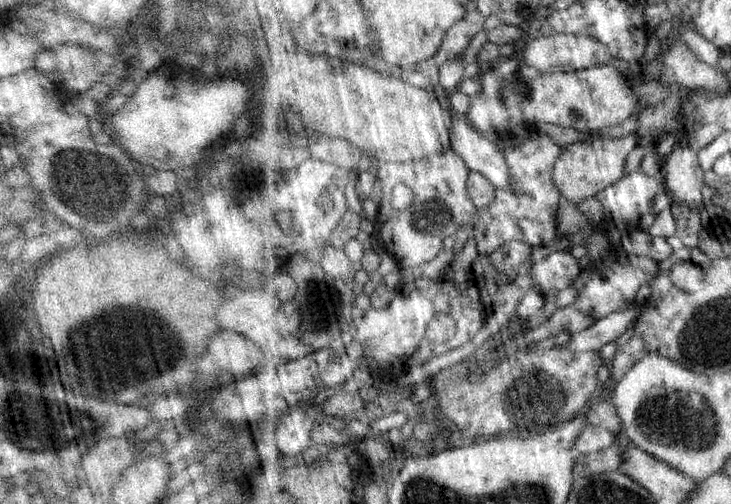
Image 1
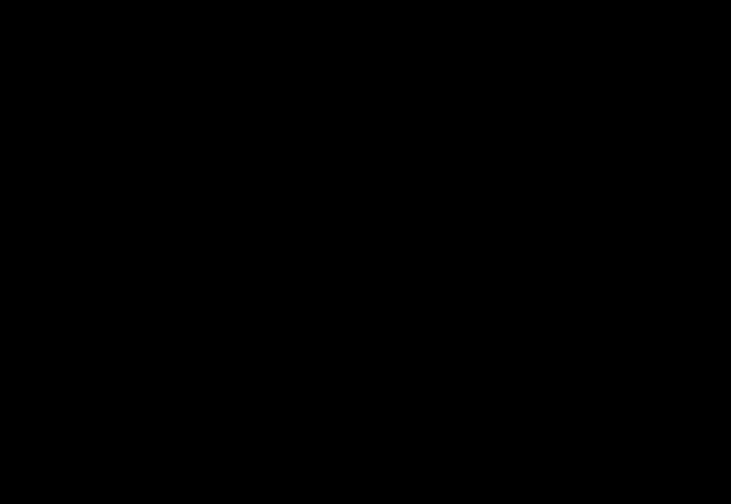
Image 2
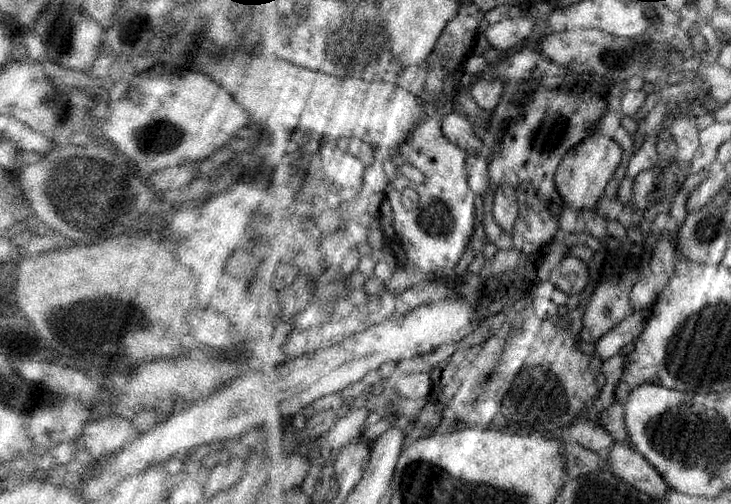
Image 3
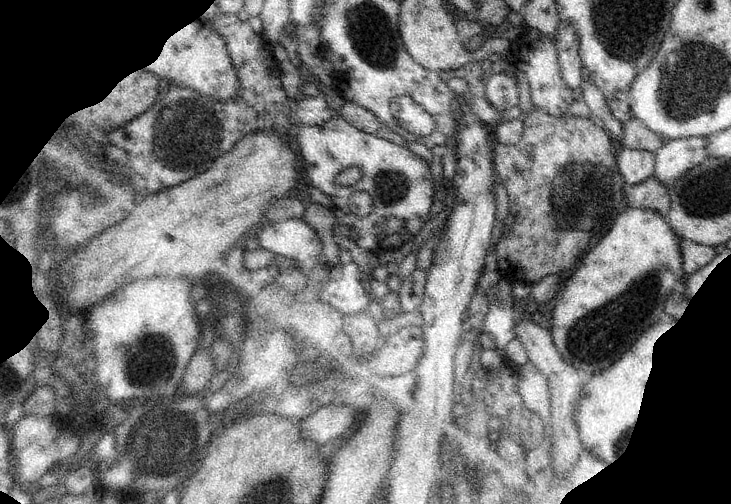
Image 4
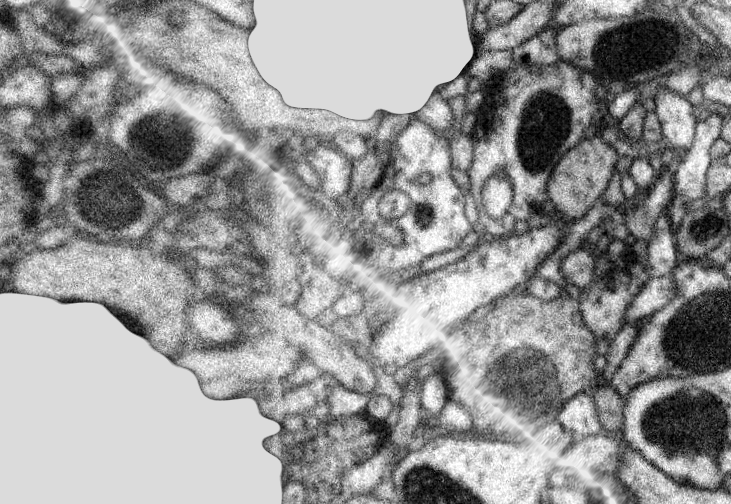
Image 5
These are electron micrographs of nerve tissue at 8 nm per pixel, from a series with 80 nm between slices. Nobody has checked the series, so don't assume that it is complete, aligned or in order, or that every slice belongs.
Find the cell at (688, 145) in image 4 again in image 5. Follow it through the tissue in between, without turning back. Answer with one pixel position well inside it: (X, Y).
(603, 450)

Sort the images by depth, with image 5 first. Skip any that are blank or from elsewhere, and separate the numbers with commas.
5, 4, 3, 1

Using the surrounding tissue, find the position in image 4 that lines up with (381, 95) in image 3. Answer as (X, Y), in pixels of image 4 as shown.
(249, 149)

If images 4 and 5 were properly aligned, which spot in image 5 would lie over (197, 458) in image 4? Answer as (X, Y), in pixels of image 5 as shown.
(114, 239)

